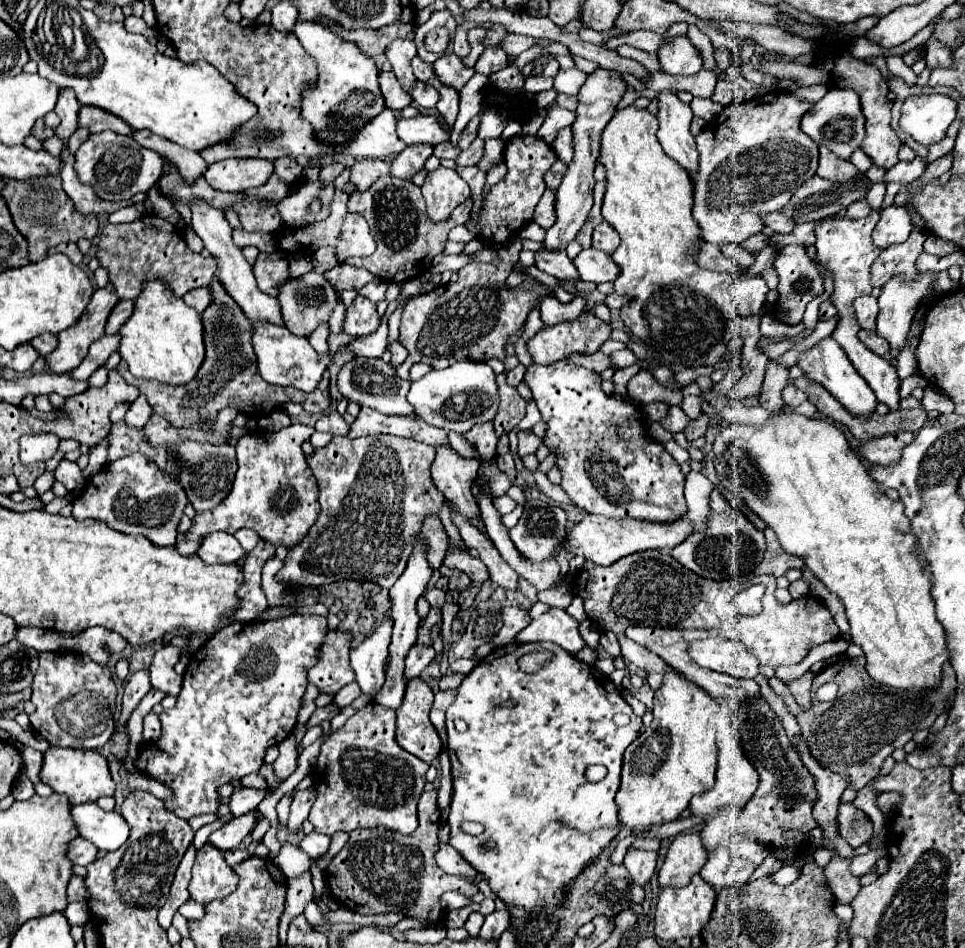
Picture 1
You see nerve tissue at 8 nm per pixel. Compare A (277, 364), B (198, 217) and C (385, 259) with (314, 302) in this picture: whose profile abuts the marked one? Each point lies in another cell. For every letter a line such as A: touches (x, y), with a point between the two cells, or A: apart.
A: touches (294, 333)
B: touches (281, 311)
C: apart

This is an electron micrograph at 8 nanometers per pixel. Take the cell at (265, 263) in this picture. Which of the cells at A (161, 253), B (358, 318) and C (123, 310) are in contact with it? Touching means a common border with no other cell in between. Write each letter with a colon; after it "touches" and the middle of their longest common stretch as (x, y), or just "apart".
A: apart
B: apart
C: apart

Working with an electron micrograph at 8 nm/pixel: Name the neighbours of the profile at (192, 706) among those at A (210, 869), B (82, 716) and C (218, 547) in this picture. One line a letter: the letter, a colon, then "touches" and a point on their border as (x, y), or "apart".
A: apart
B: apart
C: apart

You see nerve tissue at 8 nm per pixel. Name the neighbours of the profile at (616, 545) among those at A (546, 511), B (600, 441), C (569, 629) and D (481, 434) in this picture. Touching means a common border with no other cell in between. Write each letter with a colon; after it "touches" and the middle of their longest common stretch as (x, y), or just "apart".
A: touches (564, 537)
B: touches (634, 519)
C: apart
D: apart

